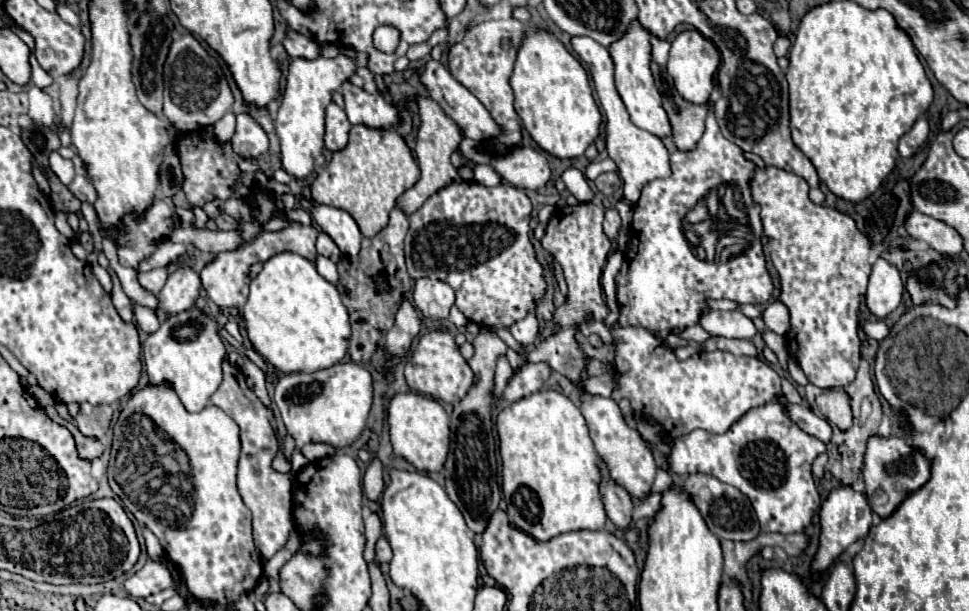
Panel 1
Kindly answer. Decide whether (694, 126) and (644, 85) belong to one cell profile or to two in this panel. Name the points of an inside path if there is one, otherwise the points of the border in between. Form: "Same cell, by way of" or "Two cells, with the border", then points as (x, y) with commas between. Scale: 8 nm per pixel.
Two cells, with the border (652, 60), (650, 69), (654, 76), (656, 87), (660, 92), (664, 109), (672, 124), (672, 138)

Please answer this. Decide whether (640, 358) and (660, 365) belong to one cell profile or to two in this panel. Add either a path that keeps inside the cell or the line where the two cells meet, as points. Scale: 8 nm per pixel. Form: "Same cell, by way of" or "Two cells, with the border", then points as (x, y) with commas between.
Same cell, by way of (650, 358)

